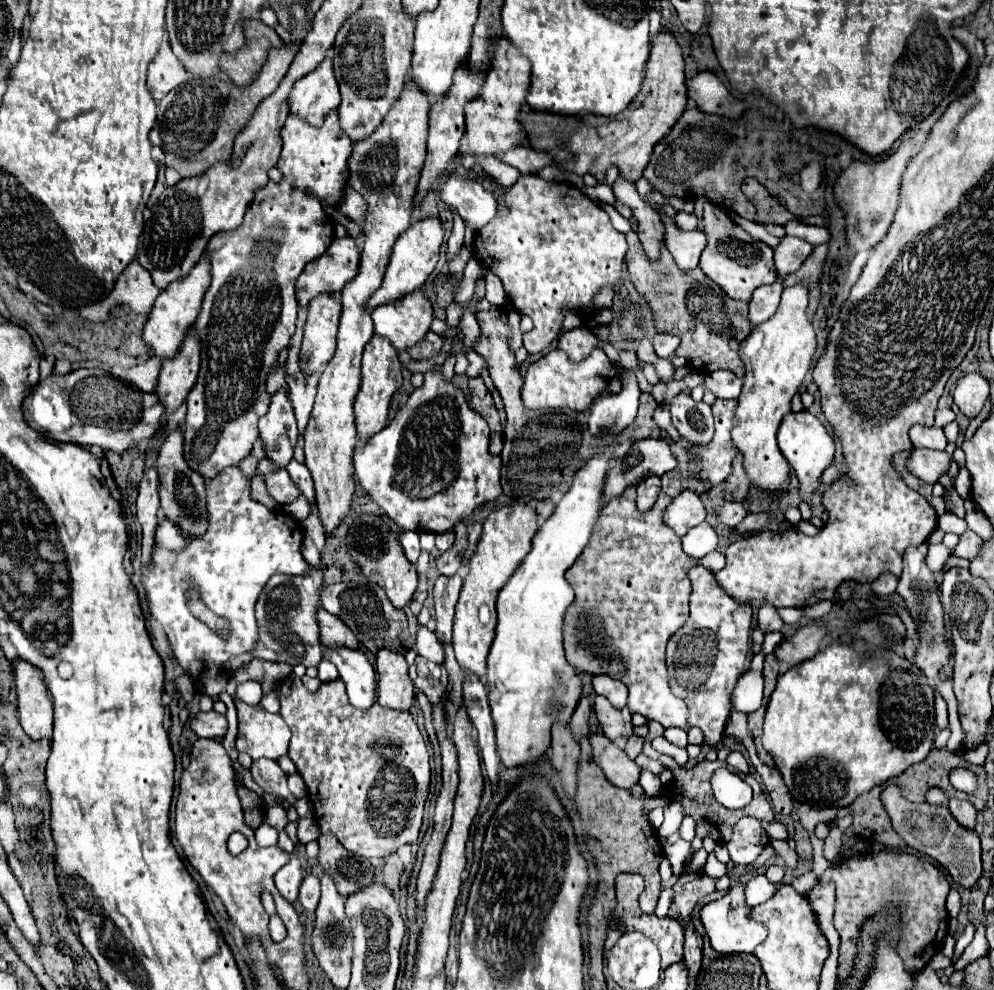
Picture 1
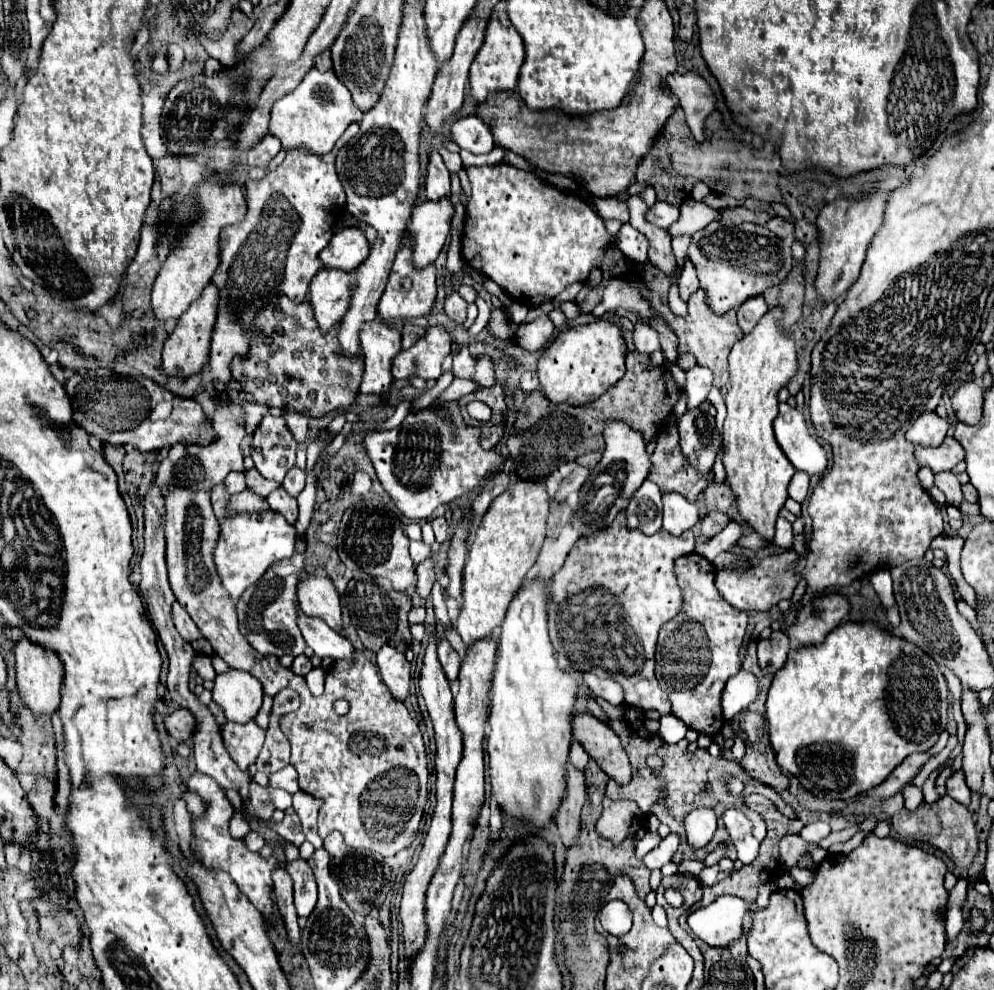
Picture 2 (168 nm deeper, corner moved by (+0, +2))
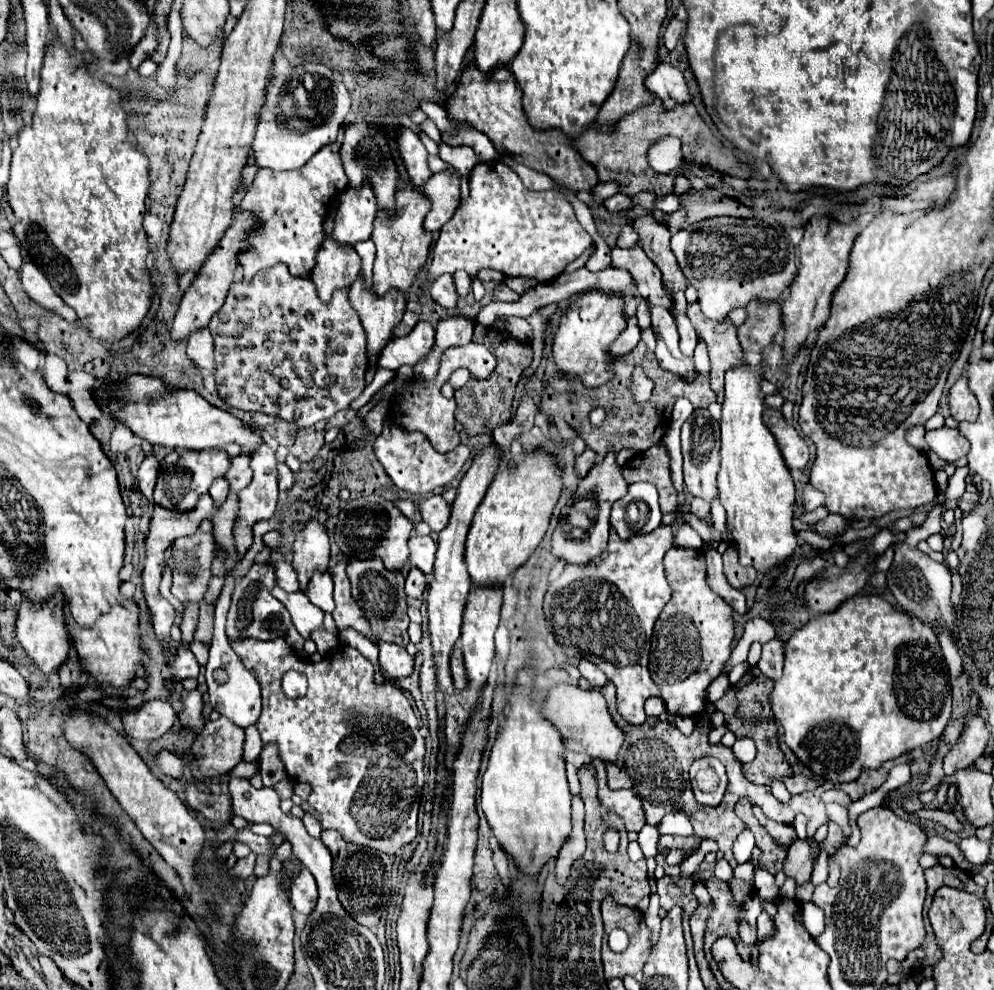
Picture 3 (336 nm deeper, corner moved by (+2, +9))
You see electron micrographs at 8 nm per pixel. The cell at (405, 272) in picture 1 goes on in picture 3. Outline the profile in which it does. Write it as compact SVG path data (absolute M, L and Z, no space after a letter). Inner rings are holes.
M448 171L434 173L428 183L424 183L422 193L432 205L430 213L424 219L424 231L436 233L456 213L456 207L460 203L460 181Z

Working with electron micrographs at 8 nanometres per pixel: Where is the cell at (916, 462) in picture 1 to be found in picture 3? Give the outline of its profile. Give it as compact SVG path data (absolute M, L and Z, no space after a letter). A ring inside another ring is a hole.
M950 427L928 431L926 443L944 461L958 461L960 457L966 457L970 451L968 439L964 439L964 435L958 429Z

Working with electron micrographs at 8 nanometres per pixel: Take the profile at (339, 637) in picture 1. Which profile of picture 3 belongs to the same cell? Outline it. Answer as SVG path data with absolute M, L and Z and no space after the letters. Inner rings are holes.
M308 521L306 527L296 535L292 567L298 573L300 591L308 589L314 571L328 571L330 549L326 529L318 521Z

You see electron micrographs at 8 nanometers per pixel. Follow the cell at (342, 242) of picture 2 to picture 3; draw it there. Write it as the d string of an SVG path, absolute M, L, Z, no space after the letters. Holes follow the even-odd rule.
M364 185L358 193L352 189L344 189L340 193L332 237L336 239L336 243L348 247L354 247L358 241L368 241L374 215L376 197L368 185Z

